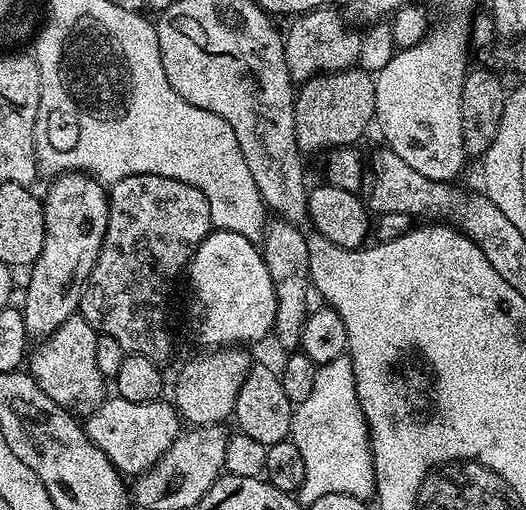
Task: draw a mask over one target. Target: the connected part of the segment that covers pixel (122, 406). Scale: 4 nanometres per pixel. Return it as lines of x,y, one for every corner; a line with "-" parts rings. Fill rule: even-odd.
110,395
95,413
85,418
84,428
88,439
100,447
104,455
108,455
119,473
141,475
149,473
168,447
172,447
180,432
180,418
178,410
166,399
152,403
128,403
128,399

